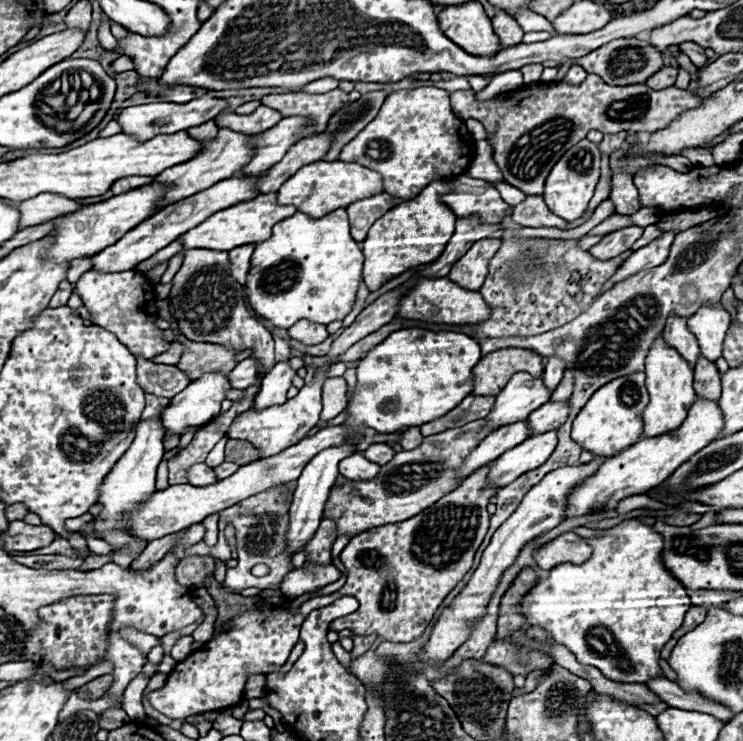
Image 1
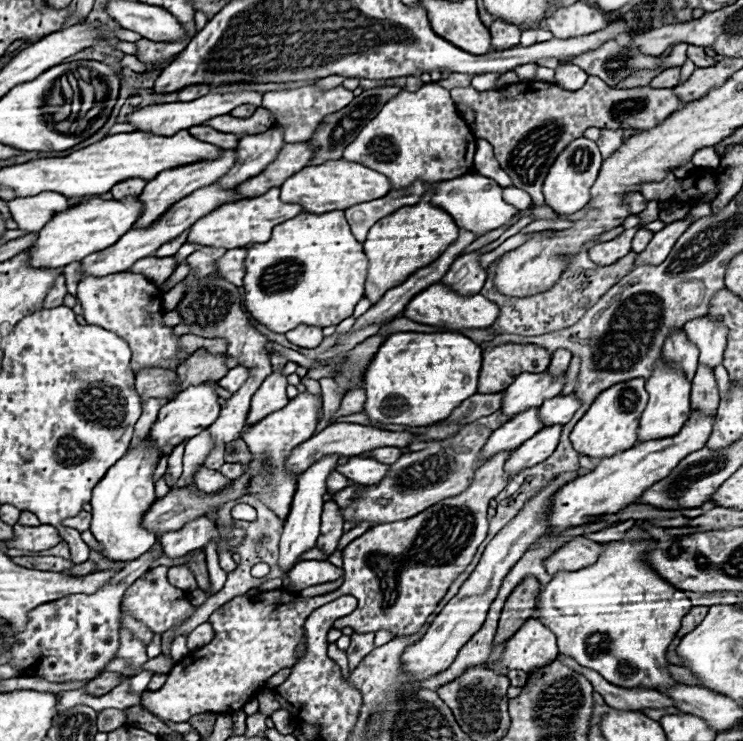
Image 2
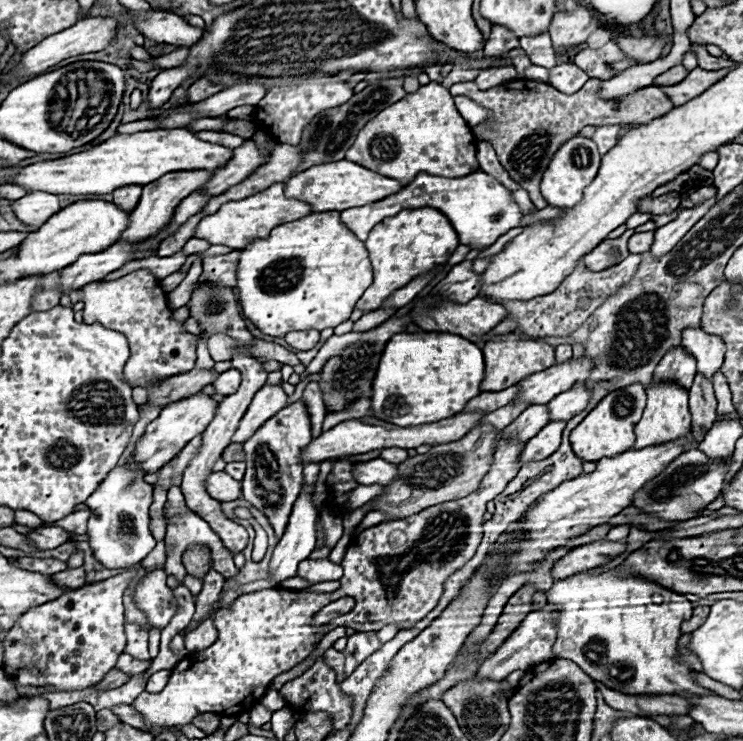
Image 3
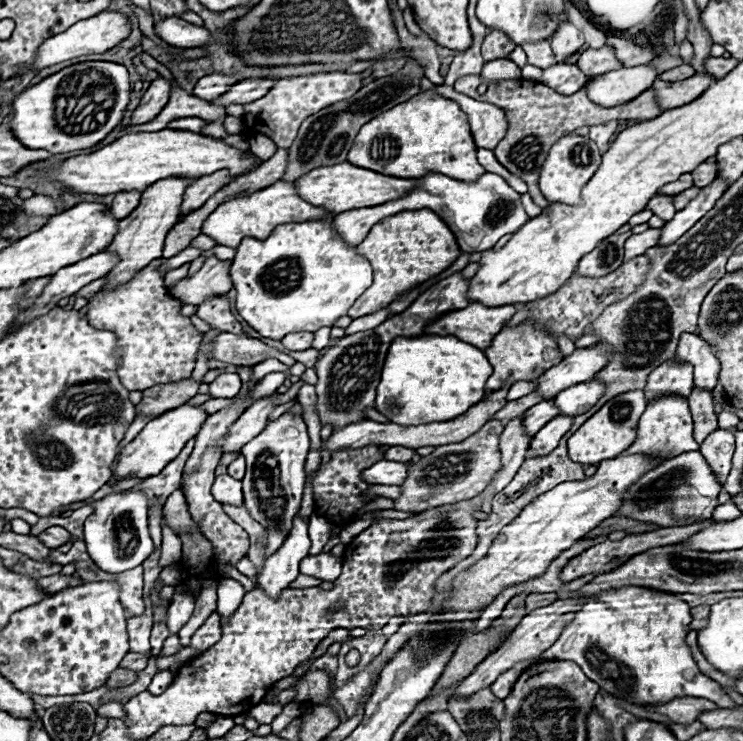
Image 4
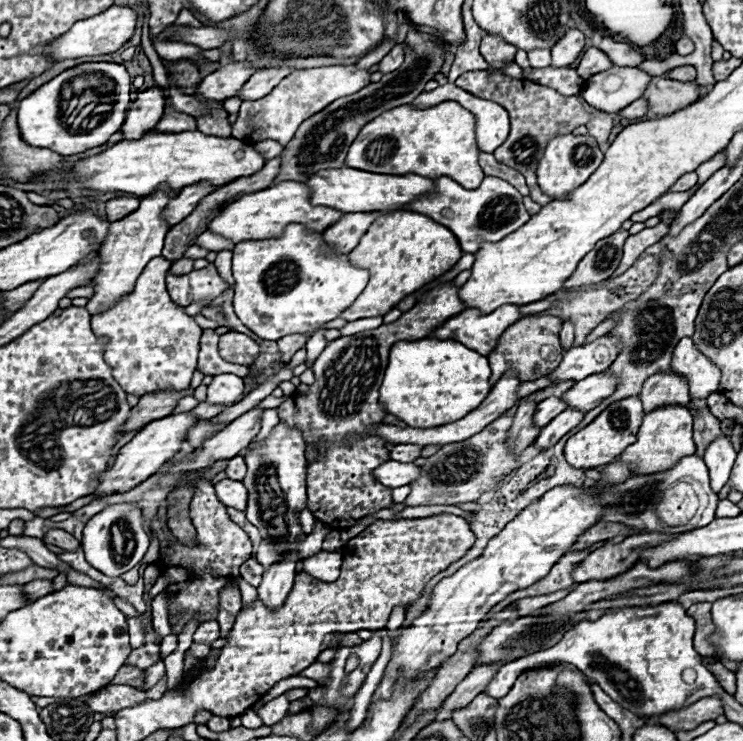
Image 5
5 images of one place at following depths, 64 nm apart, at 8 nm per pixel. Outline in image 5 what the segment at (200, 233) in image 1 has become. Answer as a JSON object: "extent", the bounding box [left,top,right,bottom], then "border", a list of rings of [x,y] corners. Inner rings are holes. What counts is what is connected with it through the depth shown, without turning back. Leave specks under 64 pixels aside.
{"extent":[208,182,342,244],"border":[[[280,182],[274,186],[268,186],[260,192],[246,194],[230,204],[226,204],[208,224],[208,230],[230,240],[232,244],[238,244],[240,240],[266,240],[266,238],[276,238],[284,226],[288,224],[304,224],[306,228],[312,230],[326,230],[328,226],[338,220],[342,212],[326,208],[326,206],[312,206],[308,200],[308,190],[306,184],[302,182]]]}

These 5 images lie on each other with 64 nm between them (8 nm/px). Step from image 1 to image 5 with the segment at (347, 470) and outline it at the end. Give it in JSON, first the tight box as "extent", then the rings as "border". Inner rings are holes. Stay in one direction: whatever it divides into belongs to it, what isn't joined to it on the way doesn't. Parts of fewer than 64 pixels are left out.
{"extent":[374,460,420,488],"border":[[[388,460],[386,464],[380,464],[378,468],[374,468],[374,478],[388,486],[388,488],[398,488],[398,486],[406,486],[412,480],[416,480],[420,476],[420,468],[414,462],[394,462]]]}

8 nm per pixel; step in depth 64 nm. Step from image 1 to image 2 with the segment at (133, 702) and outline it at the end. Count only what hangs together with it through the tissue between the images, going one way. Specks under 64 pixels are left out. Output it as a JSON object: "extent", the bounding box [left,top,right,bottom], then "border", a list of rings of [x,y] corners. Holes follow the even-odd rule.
{"extent":[130,670,152,695],"border":[[[143,670],[139,674],[131,677],[130,683],[132,693],[141,695],[144,691],[146,691],[146,688],[152,679],[152,676],[152,671]]]}

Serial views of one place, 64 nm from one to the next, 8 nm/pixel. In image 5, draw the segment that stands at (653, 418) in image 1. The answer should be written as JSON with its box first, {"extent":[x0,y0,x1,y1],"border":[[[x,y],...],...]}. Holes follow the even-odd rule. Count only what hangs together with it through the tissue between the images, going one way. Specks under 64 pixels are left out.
{"extent":[620,404,696,476],"border":[[[670,404],[644,414],[638,430],[638,440],[620,454],[620,460],[628,462],[634,474],[640,476],[640,474],[666,470],[674,466],[682,456],[690,456],[694,452],[696,452],[696,444],[692,440],[692,414],[688,406]]]}

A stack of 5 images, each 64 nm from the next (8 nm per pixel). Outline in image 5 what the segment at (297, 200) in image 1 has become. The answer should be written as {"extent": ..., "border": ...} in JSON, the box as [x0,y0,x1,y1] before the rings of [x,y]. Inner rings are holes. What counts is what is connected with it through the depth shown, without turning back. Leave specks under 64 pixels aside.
{"extent":[306,166,434,212],"border":[[[342,166],[342,168],[328,168],[322,172],[316,172],[306,180],[310,202],[322,204],[328,208],[338,208],[338,212],[374,212],[374,210],[394,210],[400,208],[412,200],[416,200],[422,194],[428,194],[434,190],[434,184],[430,178],[406,174],[406,176],[392,176],[392,174],[374,174],[364,172],[358,168]]]}

